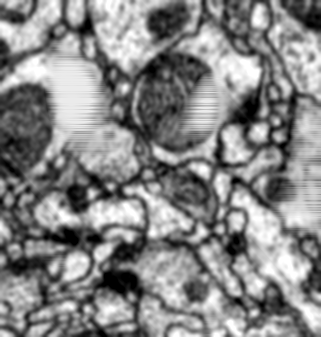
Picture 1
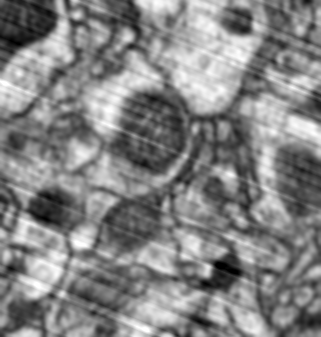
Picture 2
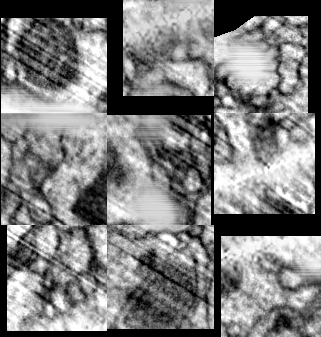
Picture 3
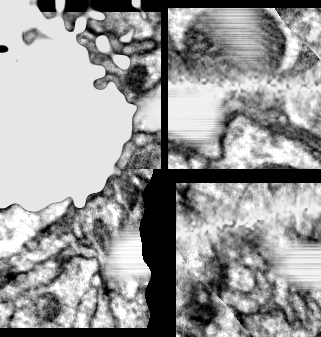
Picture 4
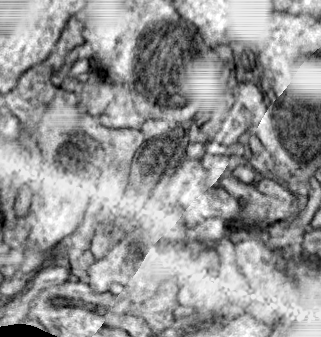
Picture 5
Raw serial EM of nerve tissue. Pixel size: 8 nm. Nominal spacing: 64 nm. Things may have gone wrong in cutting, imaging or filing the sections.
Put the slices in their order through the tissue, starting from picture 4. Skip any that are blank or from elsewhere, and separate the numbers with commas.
4, 1, 5, 2, 3

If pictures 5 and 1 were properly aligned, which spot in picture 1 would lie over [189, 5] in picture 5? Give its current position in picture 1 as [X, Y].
[155, 44]

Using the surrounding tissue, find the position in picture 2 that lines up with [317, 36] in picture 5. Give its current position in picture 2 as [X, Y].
[300, 120]

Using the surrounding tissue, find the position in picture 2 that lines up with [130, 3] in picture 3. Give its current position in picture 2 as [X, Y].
[166, 270]

